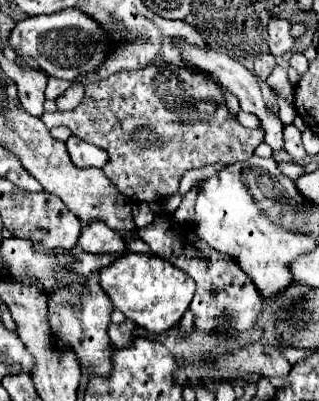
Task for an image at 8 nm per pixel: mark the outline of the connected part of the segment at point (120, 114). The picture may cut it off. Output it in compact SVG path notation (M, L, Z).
M151 64L141 70L121 70L105 80L87 80L85 98L71 112L45 112L43 122L47 128L67 126L75 136L103 148L109 154L107 164L101 168L117 190L135 202L159 202L177 192L181 176L191 168L221 162L225 166L245 162L263 138L263 130L249 130L231 118L221 86L207 78L203 70L181 68L175 64Z

